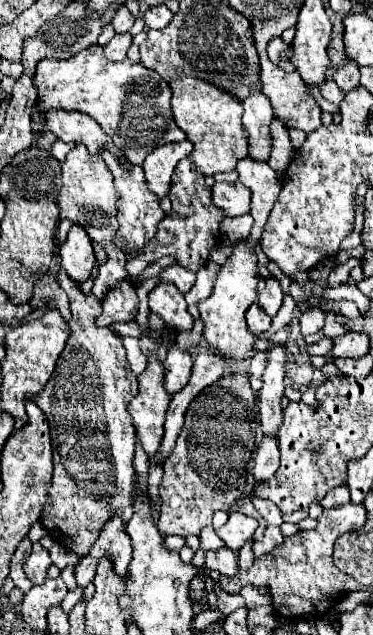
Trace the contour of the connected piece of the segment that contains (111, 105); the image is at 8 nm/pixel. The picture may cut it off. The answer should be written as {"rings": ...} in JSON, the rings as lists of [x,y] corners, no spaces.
{"rings":[[[99,46],[81,50],[77,56],[67,60],[45,58],[37,64],[35,72],[39,96],[31,114],[31,130],[37,136],[43,132],[45,112],[51,108],[77,110],[97,120],[115,146],[127,154],[129,162],[141,166],[147,154],[155,148],[185,138],[183,130],[173,130],[173,116],[157,116],[157,82],[159,76],[153,70],[147,70],[143,64],[135,64],[131,60],[111,62]]]}

